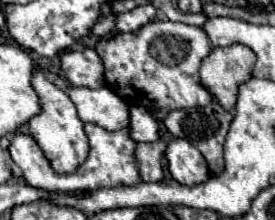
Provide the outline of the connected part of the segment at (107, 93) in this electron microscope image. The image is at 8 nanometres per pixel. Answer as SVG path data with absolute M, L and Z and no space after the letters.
M49 73L49 79L59 85L75 103L81 121L95 123L107 131L119 131L129 125L129 107L127 103L113 93L109 87L89 89L89 87L71 87L61 77Z

